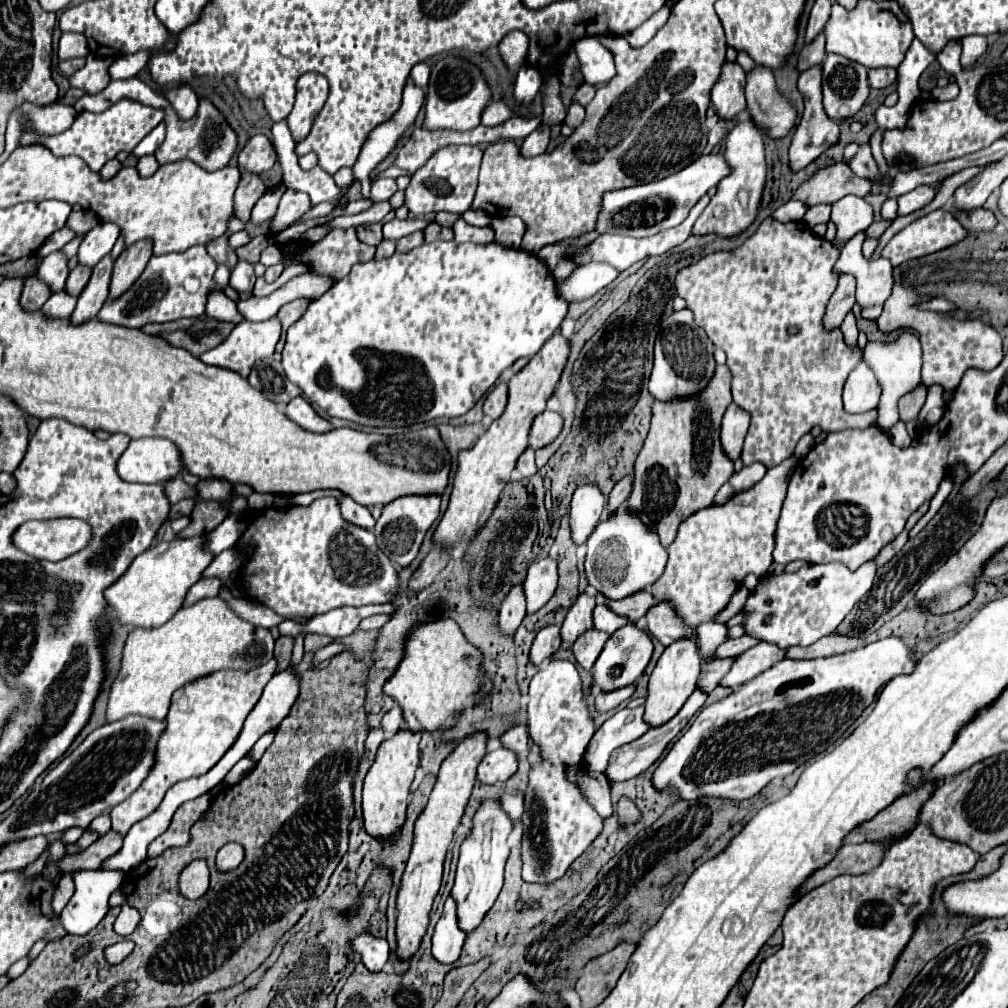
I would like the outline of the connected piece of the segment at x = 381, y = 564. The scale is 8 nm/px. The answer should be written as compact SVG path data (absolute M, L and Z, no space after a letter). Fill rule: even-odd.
M320 498L312 506L294 506L286 512L264 510L254 512L248 518L248 528L240 538L238 546L246 546L248 562L242 568L242 582L252 600L258 600L278 612L284 618L294 616L314 616L340 606L366 606L366 604L386 604L392 602L398 592L398 570L382 554L376 538L370 530L350 526L342 514L336 498ZM344 548L350 548L348 562L344 560Z

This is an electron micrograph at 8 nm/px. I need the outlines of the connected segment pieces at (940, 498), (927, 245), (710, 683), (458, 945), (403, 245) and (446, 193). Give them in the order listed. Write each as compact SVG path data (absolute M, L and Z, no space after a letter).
M944 478L942 482L940 482L940 486L938 486L938 492L934 494L934 498L932 498L932 502L930 502L930 510L918 520L918 524L910 530L910 538L914 538L920 530L922 530L922 526L926 526L926 522L940 510L940 506L942 506L942 502L950 496L950 490L952 490L952 480L950 478Z
M944 208L940 210L934 210L918 220L914 220L912 224L908 224L904 230L900 230L886 246L884 250L880 252L882 258L888 258L892 262L892 266L900 266L904 264L906 260L912 260L912 258L920 258L920 256L926 256L926 254L934 254L938 250L944 250L944 248L950 248L954 246L956 242L962 242L964 238L968 236L968 230L962 228L962 224Z
M724 658L724 660L712 660L708 664L702 664L702 674L698 676L698 690L710 694L716 684L720 682L720 678L730 670L734 658Z
M448 898L444 904L444 912L436 924L432 936L432 956L442 964L454 964L460 958L466 934L458 928L456 906L454 900Z
M414 232L414 234L406 236L406 238L400 238L400 240L398 240L398 248L396 248L396 250L406 252L406 250L412 250L412 248L420 246L422 242L424 242L424 234L422 234L422 232Z
M446 146L438 150L420 170L414 172L410 186L406 188L406 206L414 216L426 216L436 212L462 214L470 208L480 170L482 150L478 146Z

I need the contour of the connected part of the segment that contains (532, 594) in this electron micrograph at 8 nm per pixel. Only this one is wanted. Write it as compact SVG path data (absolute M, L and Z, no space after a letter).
M542 558L530 564L528 576L524 580L524 594L528 602L528 612L540 610L554 594L558 582L558 564L552 558Z

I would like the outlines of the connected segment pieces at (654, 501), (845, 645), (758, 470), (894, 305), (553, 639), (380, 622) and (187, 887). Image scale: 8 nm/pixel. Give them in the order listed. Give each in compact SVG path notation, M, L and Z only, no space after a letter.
M718 366L712 382L702 394L674 402L654 402L652 428L634 464L628 508L634 510L642 522L656 528L664 548L674 540L680 522L710 506L718 488L734 472L734 462L724 456L720 446L720 422L732 402L730 382L730 370Z
M830 634L830 636L820 638L812 646L788 648L786 650L786 658L792 658L792 660L812 660L812 658L822 658L822 656L834 656L834 654L842 654L842 652L854 650L856 644L858 644L858 638L846 638L846 636Z
M762 464L744 466L738 474L734 474L734 476L730 478L730 484L734 486L736 492L744 492L744 490L752 488L764 474L766 474L766 468L764 468Z
M894 284L890 298L884 302L884 310L876 320L876 326L884 334L900 332L900 330L914 330L924 348L924 366L922 366L922 380L930 388L934 384L942 386L944 390L954 390L962 380L962 374L970 368L978 370L992 370L1002 362L1002 338L1000 334L984 324L981 320L958 320L950 314L938 312L922 312L918 306L928 300L920 292L912 288L904 288L902 284Z
M546 626L538 632L532 650L530 650L530 660L538 666L542 664L546 658L550 658L562 644L560 638L560 626Z
M380 614L380 616L370 616L370 618L364 618L364 620L360 622L360 628L362 628L362 630L380 630L388 620L390 620L390 618L384 616L384 614Z
M192 862L180 874L180 892L186 898L200 898L210 884L210 872L206 862Z

